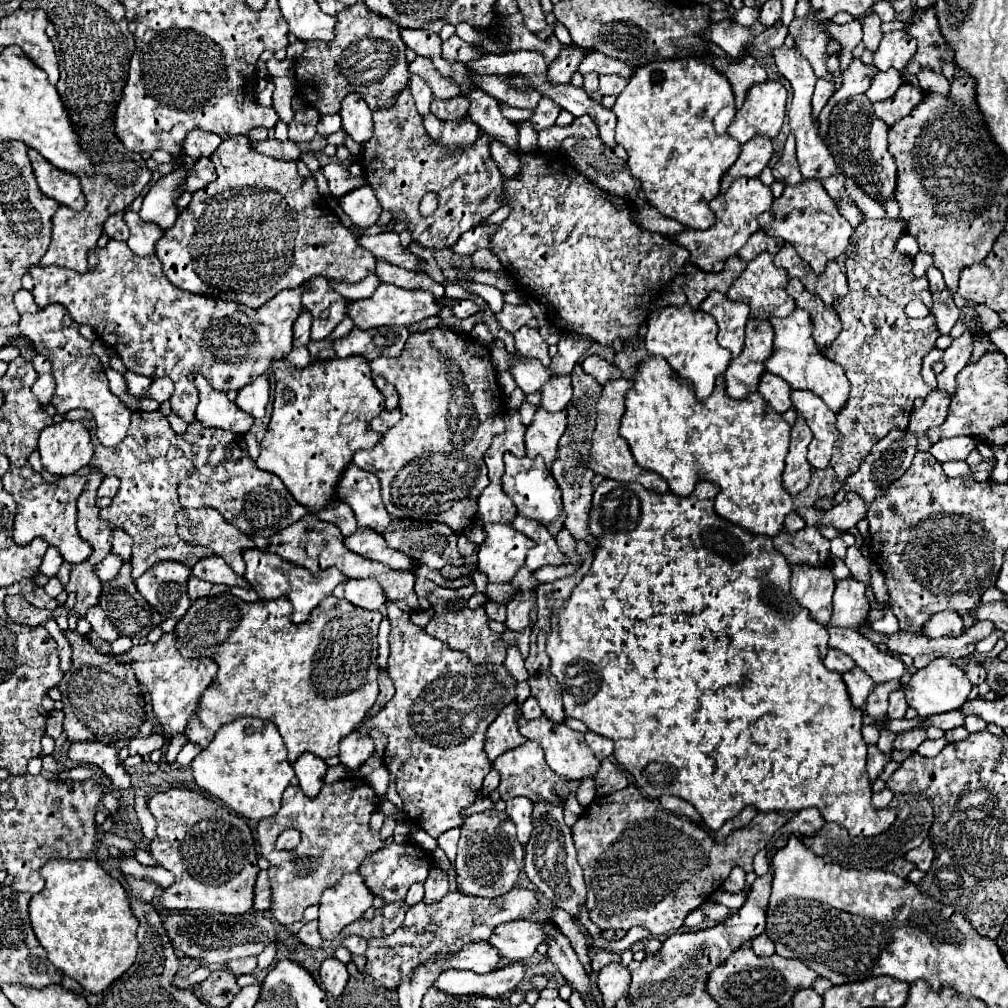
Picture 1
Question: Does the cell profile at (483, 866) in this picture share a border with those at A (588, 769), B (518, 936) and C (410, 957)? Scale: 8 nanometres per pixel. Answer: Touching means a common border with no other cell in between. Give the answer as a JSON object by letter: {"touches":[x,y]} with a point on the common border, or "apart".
{"A":"apart","B":"apart","C":{"touches":[482,896]}}

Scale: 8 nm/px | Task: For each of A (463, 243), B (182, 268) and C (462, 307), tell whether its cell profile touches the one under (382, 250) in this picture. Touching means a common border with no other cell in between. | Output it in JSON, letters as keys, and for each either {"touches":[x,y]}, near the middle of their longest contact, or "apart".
{"A":"apart","B":{"touches":[365,248]},"C":"apart"}

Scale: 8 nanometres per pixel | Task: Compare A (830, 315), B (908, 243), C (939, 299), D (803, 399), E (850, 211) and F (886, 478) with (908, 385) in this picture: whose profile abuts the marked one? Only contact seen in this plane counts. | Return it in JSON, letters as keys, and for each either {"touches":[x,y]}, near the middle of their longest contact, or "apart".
{"A":{"touches":[840,325]},"B":{"touches":[898,250]},"C":{"touches":[929,290]},"D":{"touches":[836,440]},"E":{"touches":[858,224]},"F":{"touches":[872,448]}}

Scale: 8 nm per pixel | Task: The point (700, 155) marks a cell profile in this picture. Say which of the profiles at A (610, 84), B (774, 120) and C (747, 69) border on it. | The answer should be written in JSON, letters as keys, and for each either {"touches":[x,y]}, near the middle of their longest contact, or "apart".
{"A":{"touches":[624,88]},"B":{"touches":[727,129]},"C":{"touches":[729,84]}}

